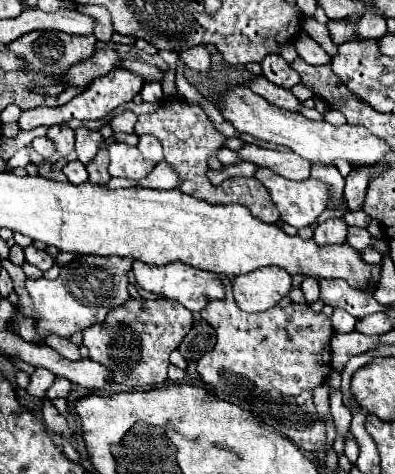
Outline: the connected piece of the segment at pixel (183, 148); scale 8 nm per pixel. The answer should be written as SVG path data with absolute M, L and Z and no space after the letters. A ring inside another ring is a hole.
M165 100L161 110L157 110L155 114L145 114L139 116L137 126L135 126L135 134L151 134L155 136L165 152L165 160L171 164L171 168L179 174L181 178L181 186L179 190L183 194L195 196L199 200L205 200L209 204L249 204L247 208L251 210L253 216L257 216L263 222L277 222L279 220L279 210L275 208L273 202L265 202L263 192L251 192L251 186L239 186L239 178L237 180L225 180L225 184L221 186L213 186L207 178L207 158L213 156L219 148L223 148L225 136L219 134L211 120L207 118L207 114L203 112L203 108L199 104L189 104L183 100ZM259 200L259 202L255 202ZM263 200L263 202L261 202Z

